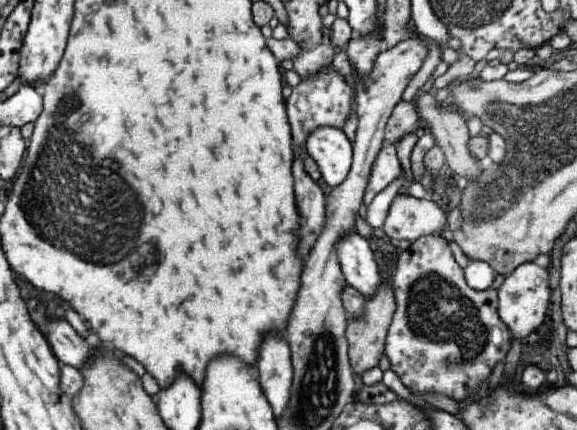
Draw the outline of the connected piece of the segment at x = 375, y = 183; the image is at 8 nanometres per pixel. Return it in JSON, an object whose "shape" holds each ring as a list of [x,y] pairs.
{"shape":[[[384,139],[370,170],[368,183],[363,195],[364,205],[370,205],[376,194],[386,189],[392,181],[400,177],[403,170],[395,144]]]}

